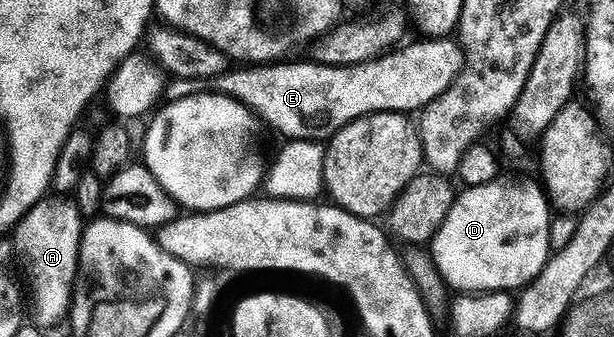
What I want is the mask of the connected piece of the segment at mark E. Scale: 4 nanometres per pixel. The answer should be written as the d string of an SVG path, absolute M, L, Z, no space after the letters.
M421 38L418 44L406 43L400 50L394 50L388 54L382 56L380 59L370 61L368 64L354 64L354 65L324 65L316 62L310 62L310 64L297 64L301 62L279 62L275 65L262 65L251 66L248 68L238 68L236 71L230 70L224 72L222 75L214 77L212 80L207 79L172 79L166 87L166 97L171 102L181 101L185 97L206 95L209 91L213 91L218 95L229 96L235 100L244 104L253 114L261 121L265 120L275 131L283 134L284 139L290 140L310 140L315 139L317 143L323 144L333 139L338 133L341 132L347 125L353 123L356 120L361 120L365 116L374 116L377 112L399 112L402 114L413 114L418 110L424 110L428 107L429 103L433 100L437 100L445 93L453 83L463 75L467 68L467 60L462 53L462 45L453 38Z

